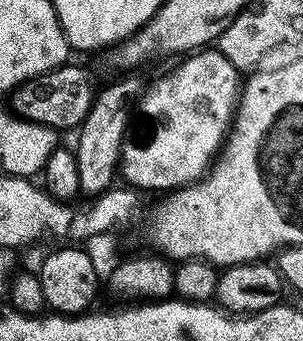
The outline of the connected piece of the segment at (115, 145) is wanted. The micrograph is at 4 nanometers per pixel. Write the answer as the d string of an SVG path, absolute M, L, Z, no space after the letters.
M124 75L121 81L101 88L92 100L86 119L78 126L78 143L74 147L81 190L89 195L103 193L113 184L112 176L118 173L120 148L130 131L130 122L142 93L142 84L136 75Z

